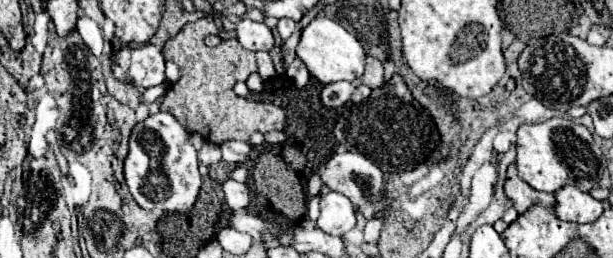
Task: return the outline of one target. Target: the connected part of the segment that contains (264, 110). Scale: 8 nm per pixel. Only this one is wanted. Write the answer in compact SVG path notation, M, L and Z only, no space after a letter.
M210 17L186 23L176 37L166 41L162 51L164 59L172 59L180 67L182 77L166 91L164 101L160 103L160 111L172 113L188 133L198 133L214 145L222 145L230 139L248 143L254 131L282 131L286 123L282 107L268 101L250 101L238 97L232 91L232 85L236 81L244 81L258 69L254 53L246 51L236 39L224 39L218 47L206 47L206 35L218 35L218 27Z

